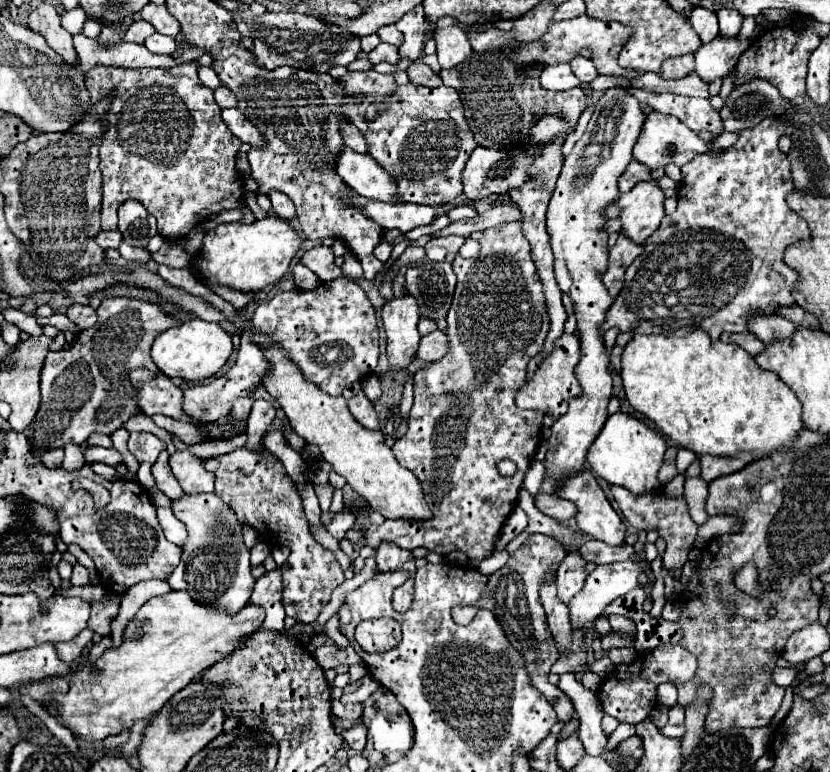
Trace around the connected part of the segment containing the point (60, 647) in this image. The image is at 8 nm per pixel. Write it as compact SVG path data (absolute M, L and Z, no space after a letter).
M86 627L86 629L84 629L84 631L80 631L72 641L56 643L58 657L60 657L62 661L66 661L66 663L74 663L74 661L80 657L82 649L92 641L92 637L94 637L94 631L92 631L90 627Z

